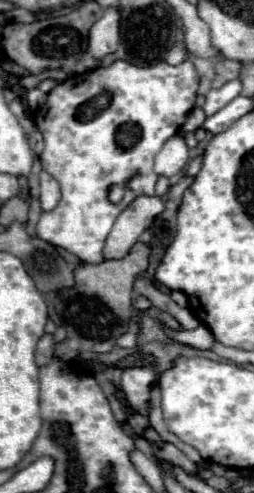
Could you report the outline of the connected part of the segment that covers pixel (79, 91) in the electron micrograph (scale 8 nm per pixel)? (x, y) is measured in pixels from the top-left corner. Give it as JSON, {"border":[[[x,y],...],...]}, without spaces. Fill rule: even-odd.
{"border":[[[116,60],[108,68],[94,68],[78,82],[70,84],[70,78],[58,84],[50,94],[42,108],[42,118],[38,118],[38,110],[34,114],[34,124],[40,132],[44,132],[44,150],[40,154],[42,168],[56,178],[60,184],[62,198],[58,206],[50,212],[42,212],[40,222],[36,226],[38,238],[60,246],[72,254],[76,254],[82,262],[98,264],[102,262],[102,248],[104,240],[112,230],[114,220],[118,214],[138,196],[154,194],[154,184],[158,174],[154,172],[154,156],[160,152],[164,142],[172,138],[180,126],[184,124],[186,116],[194,108],[196,90],[198,90],[200,76],[192,62],[182,62],[178,66],[170,66],[166,62],[158,62],[146,68],[128,64],[124,60]],[[124,184],[126,194],[122,202],[112,204],[108,200],[108,186]]]}

